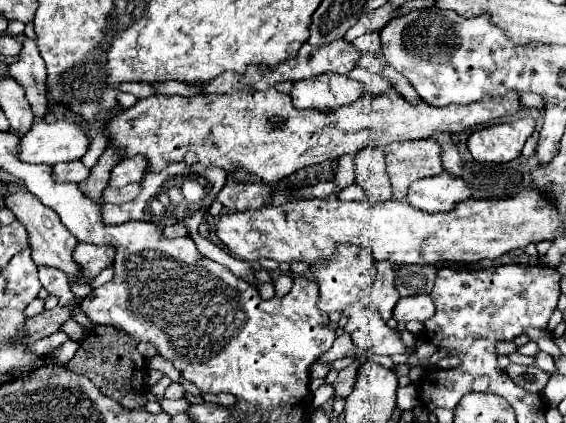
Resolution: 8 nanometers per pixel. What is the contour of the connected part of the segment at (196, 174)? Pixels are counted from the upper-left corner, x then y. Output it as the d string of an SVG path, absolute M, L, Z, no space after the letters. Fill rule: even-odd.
M184 163L168 165L160 173L146 173L142 179L140 195L136 199L132 199L130 203L124 203L124 205L102 203L102 221L106 225L120 225L126 221L146 221L146 207L148 207L148 221L150 223L160 225L162 215L164 215L166 225L180 223L190 231L190 235L196 235L198 225L204 221L204 215L210 207L210 201L216 199L216 195L220 193L220 189L226 183L224 177L226 177L226 173L218 167L196 165L196 169L194 169L194 167L186 167ZM200 177L204 177L204 183L198 181Z

